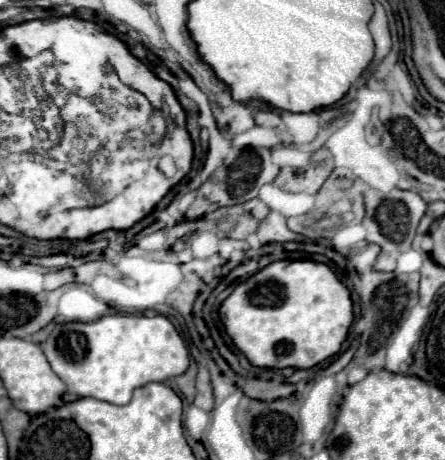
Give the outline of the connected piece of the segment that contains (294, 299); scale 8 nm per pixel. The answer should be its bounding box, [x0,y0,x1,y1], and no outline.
[219,260,353,368]

